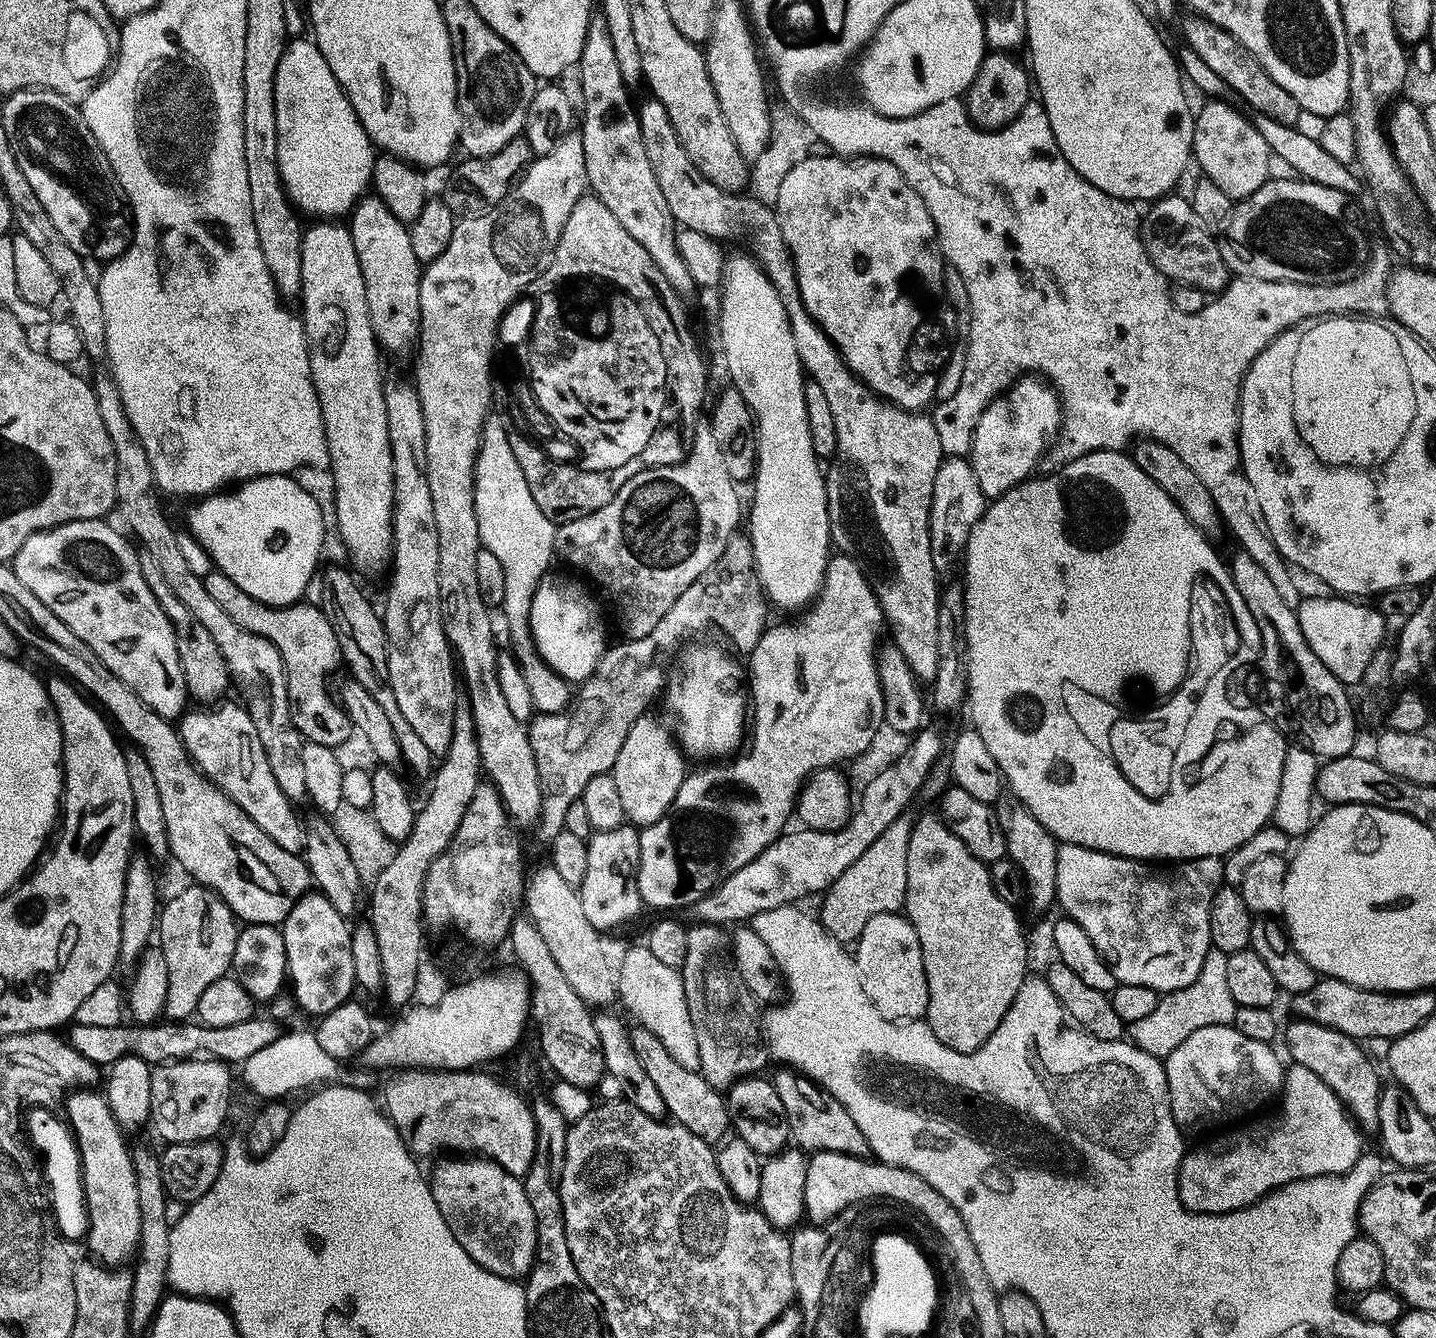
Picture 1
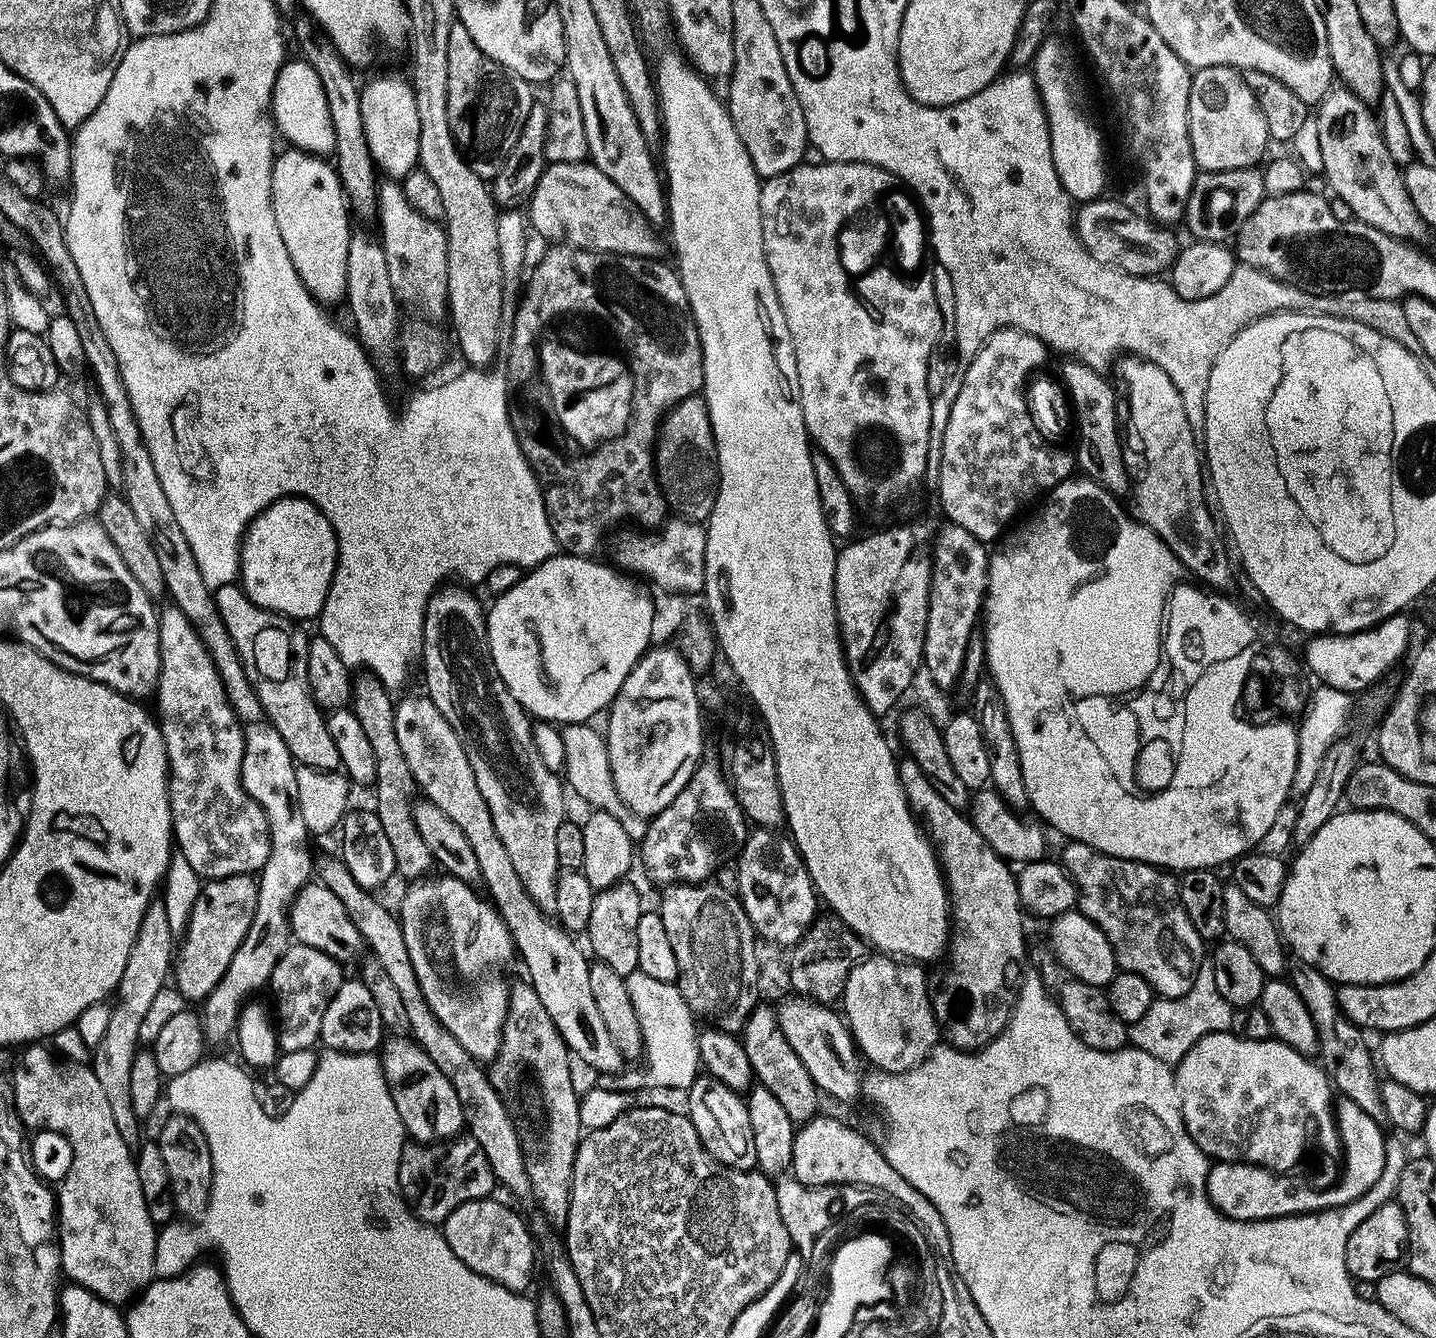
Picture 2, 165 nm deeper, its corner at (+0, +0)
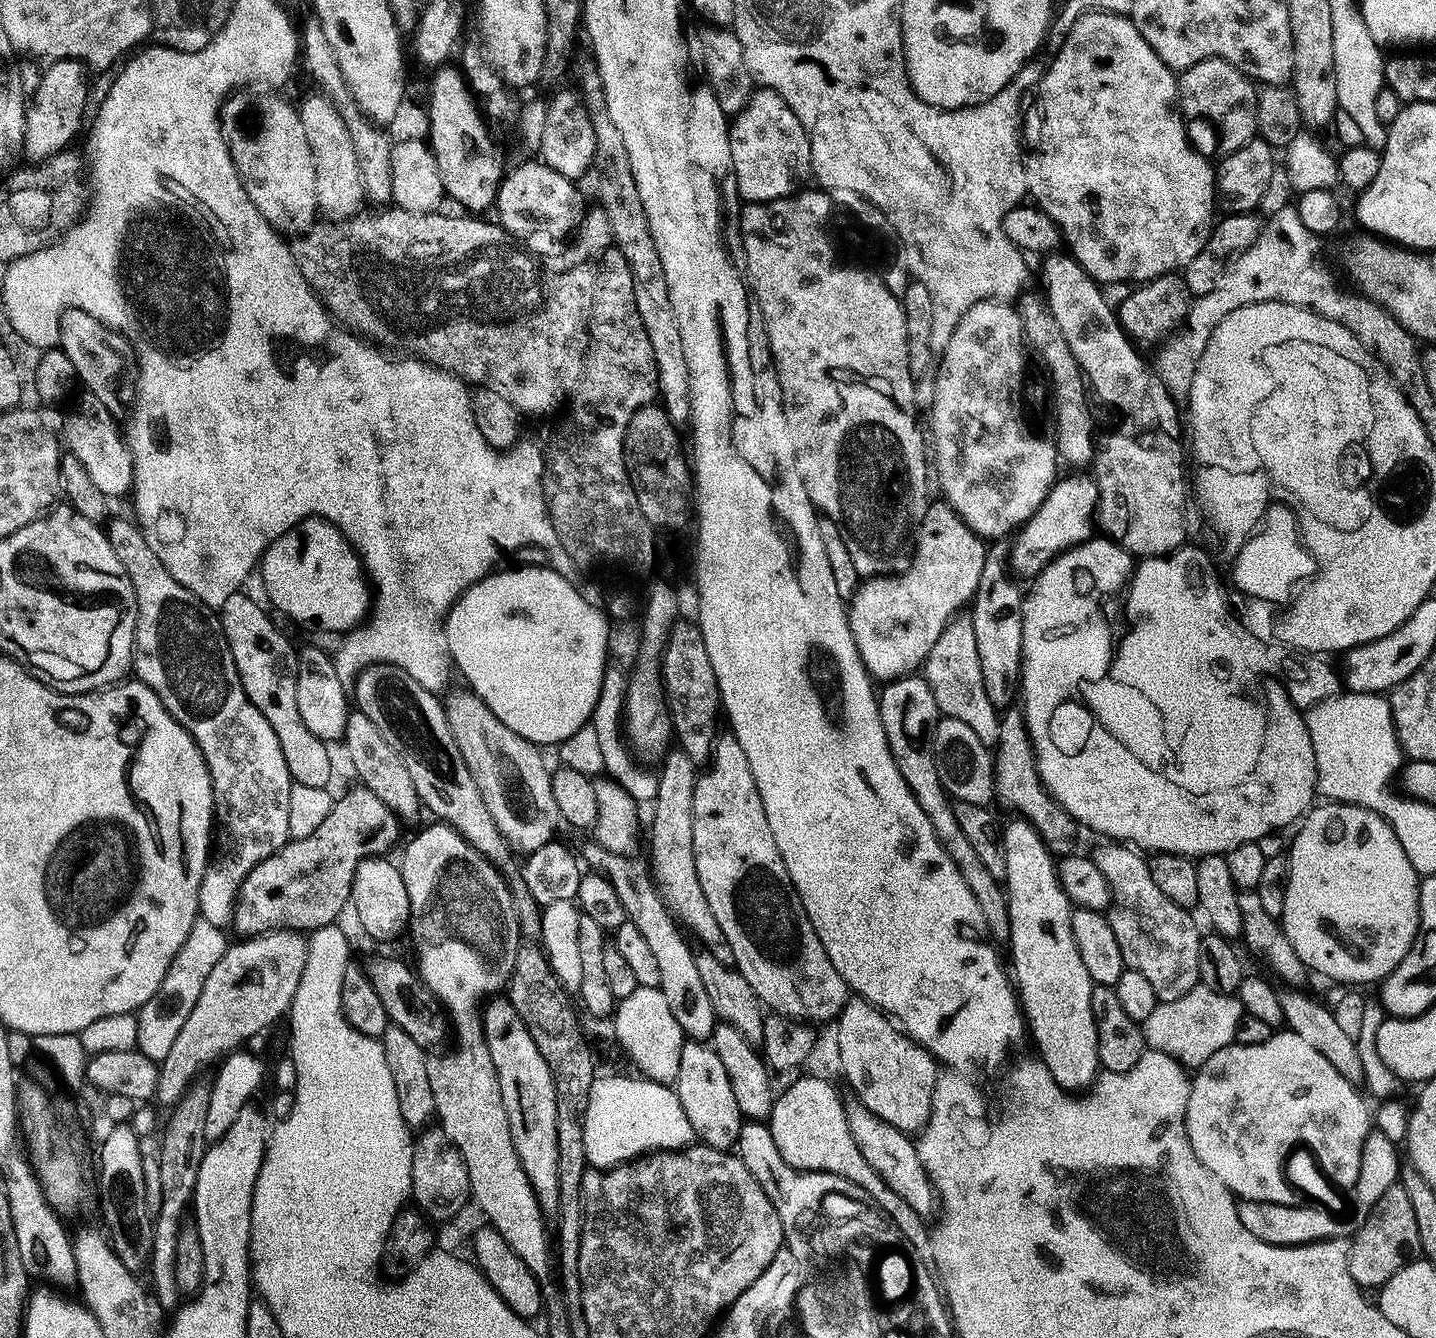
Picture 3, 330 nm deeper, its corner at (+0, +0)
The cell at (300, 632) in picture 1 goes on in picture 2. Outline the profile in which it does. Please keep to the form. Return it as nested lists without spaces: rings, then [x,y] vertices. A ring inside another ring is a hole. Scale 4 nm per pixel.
[[[239,583],[217,588],[214,595],[222,622],[237,647],[246,677],[261,700],[265,717],[286,742],[296,764],[319,772],[337,771],[341,767],[338,746],[308,685],[309,634],[300,629],[303,627],[297,621],[257,606]]]

